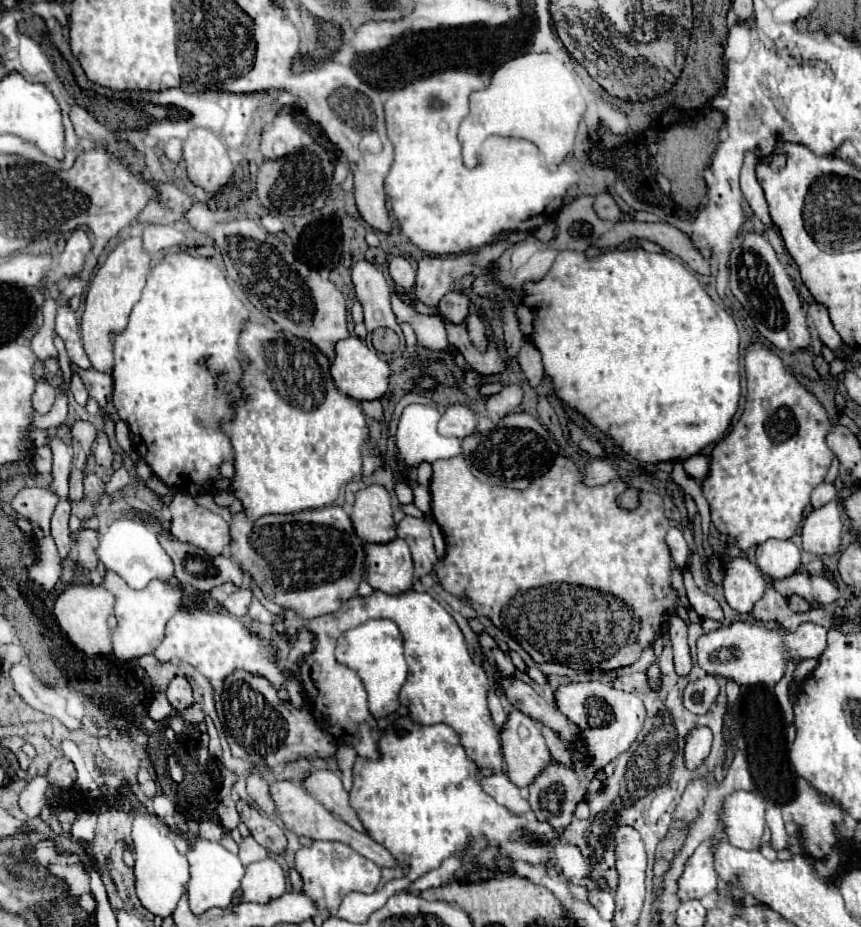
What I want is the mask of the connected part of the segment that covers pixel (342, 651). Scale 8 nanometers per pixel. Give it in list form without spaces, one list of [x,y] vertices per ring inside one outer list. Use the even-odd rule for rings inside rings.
[[[369,619],[367,623],[345,631],[337,639],[335,657],[339,663],[351,665],[363,679],[369,693],[369,709],[379,717],[393,713],[399,707],[399,689],[407,679],[407,663],[403,657],[403,639],[397,625],[391,619]]]

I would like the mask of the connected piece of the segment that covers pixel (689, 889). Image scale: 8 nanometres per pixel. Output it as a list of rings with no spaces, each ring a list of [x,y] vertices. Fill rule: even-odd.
[[[723,833],[707,839],[687,859],[683,875],[677,879],[677,897],[681,901],[703,899],[707,893],[717,891],[719,881],[715,877],[715,867],[713,867],[713,857],[711,857],[711,845],[715,845],[715,841],[721,841],[721,839],[723,839]]]

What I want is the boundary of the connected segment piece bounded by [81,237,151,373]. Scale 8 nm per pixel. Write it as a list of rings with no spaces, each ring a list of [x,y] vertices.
[[[139,237],[125,239],[121,245],[115,247],[115,251],[109,253],[107,261],[99,267],[97,275],[91,281],[87,299],[85,299],[85,311],[81,321],[81,339],[85,353],[91,361],[91,367],[103,373],[113,371],[113,343],[111,335],[121,333],[127,327],[127,319],[131,313],[131,307],[135,301],[139,301],[141,291],[145,287],[145,279],[149,275],[149,253],[143,249],[143,243]]]

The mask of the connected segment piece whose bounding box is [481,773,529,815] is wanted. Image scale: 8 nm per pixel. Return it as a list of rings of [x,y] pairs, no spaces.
[[[497,773],[481,779],[481,789],[493,797],[499,805],[507,807],[511,813],[521,815],[529,811],[529,803],[521,797],[521,789],[509,781],[505,773]]]

